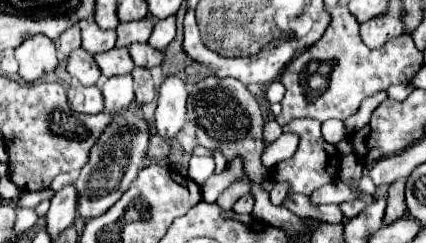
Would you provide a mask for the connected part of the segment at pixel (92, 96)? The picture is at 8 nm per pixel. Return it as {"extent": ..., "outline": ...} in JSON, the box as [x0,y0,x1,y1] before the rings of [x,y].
{"extent":[68,86,102,114],"outline":[[[72,86],[68,90],[68,104],[82,114],[102,112],[102,92],[98,86]]]}

